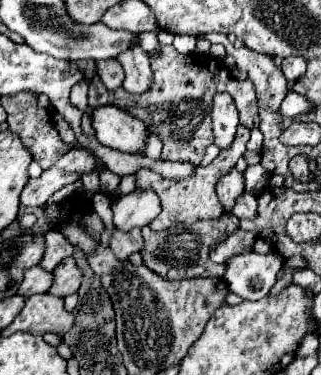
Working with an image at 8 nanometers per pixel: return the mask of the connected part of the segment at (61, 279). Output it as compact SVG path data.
M67 257L53 269L53 283L47 293L57 297L67 297L77 293L79 285L81 285L81 271L77 269L75 259Z

